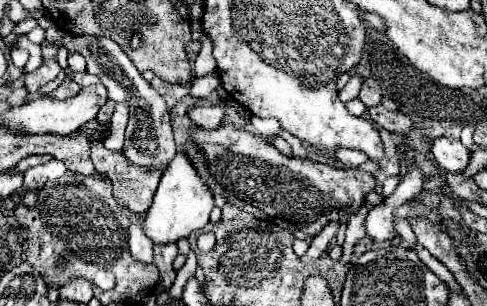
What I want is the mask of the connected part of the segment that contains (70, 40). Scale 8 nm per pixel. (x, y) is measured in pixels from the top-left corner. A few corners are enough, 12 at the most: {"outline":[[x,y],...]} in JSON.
{"outline":[[65,35],[109,99],[129,105],[125,157],[165,169],[167,103],[107,37]]}

